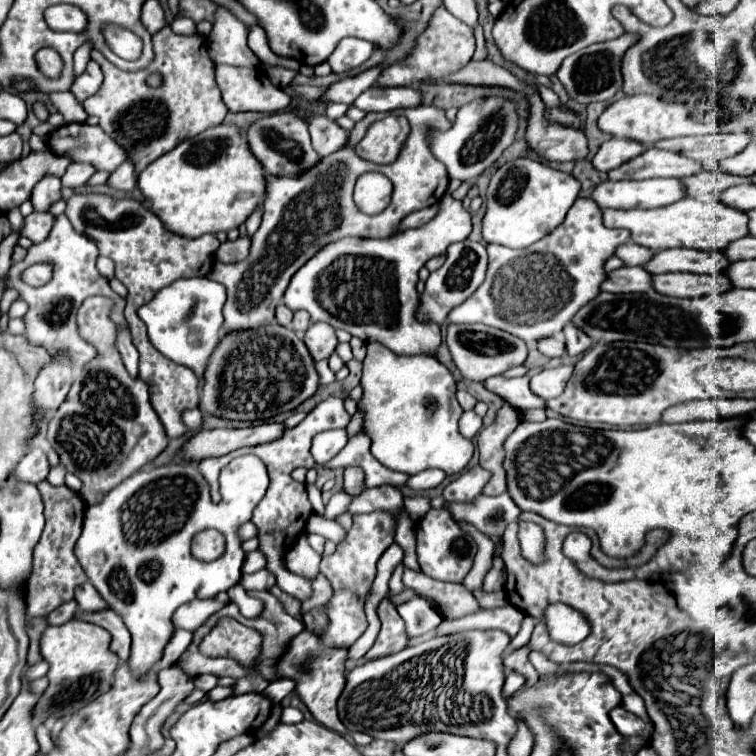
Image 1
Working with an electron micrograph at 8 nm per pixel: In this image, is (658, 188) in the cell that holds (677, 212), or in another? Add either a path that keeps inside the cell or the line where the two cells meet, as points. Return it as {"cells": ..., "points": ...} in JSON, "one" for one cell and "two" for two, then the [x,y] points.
{"cells":"two","points":[[603,212],[606,209],[655,209],[656,207],[660,208],[671,205],[687,196]]}

